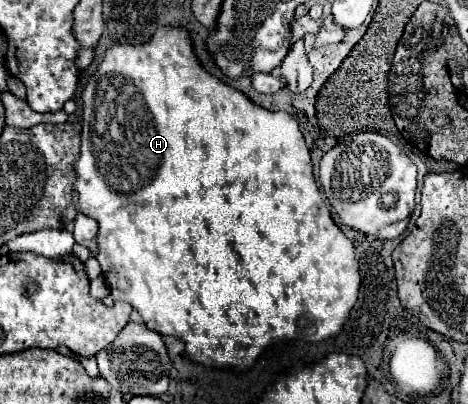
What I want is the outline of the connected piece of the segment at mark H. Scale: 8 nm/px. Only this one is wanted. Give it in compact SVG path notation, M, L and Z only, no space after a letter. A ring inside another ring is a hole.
M158 28L150 42L142 46L114 46L106 52L104 62L82 90L84 102L84 126L82 148L76 162L78 180L74 190L78 192L80 212L98 220L98 262L104 270L104 278L110 286L114 300L124 300L138 310L144 324L158 334L176 336L186 344L188 360L206 368L230 368L238 374L254 368L258 356L280 340L304 340L324 342L342 332L348 322L360 292L360 266L354 256L352 242L334 224L330 210L326 208L322 194L318 192L310 150L302 138L298 122L286 112L270 112L256 106L242 92L222 84L210 76L196 60L192 42L182 28Z

